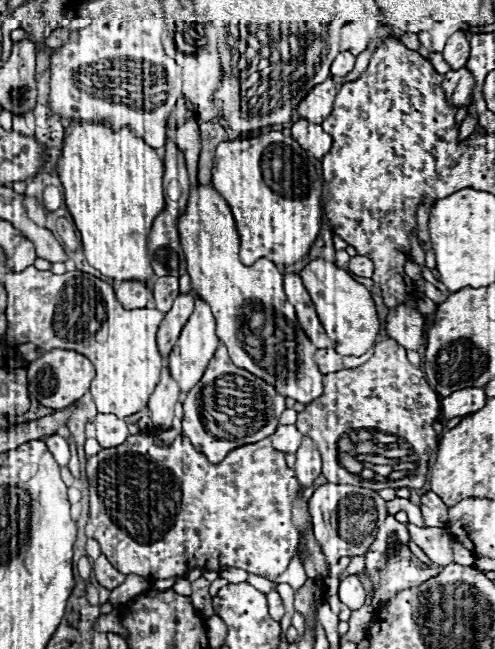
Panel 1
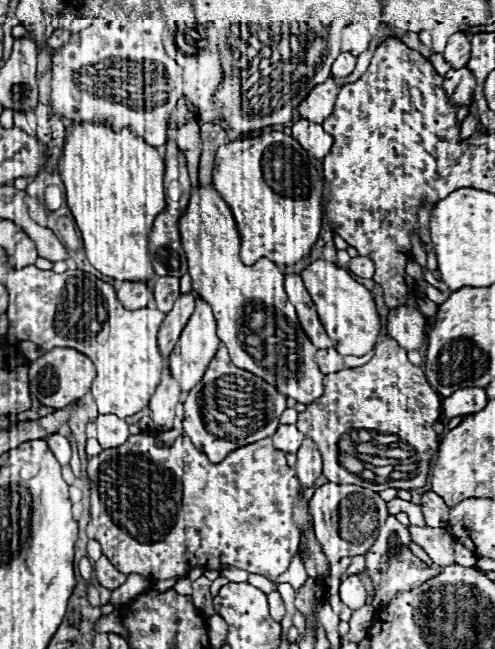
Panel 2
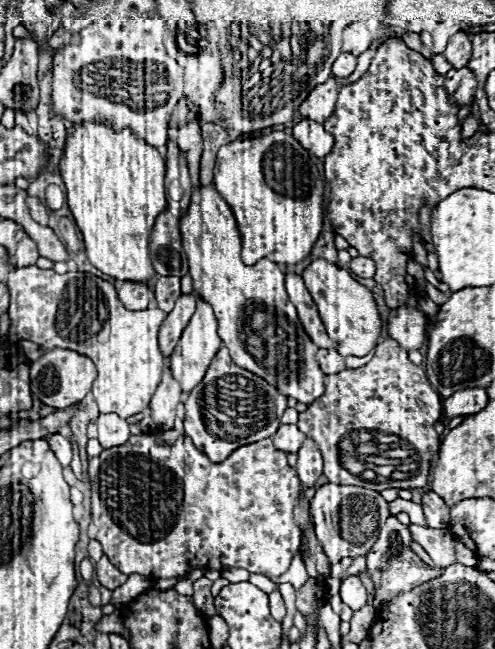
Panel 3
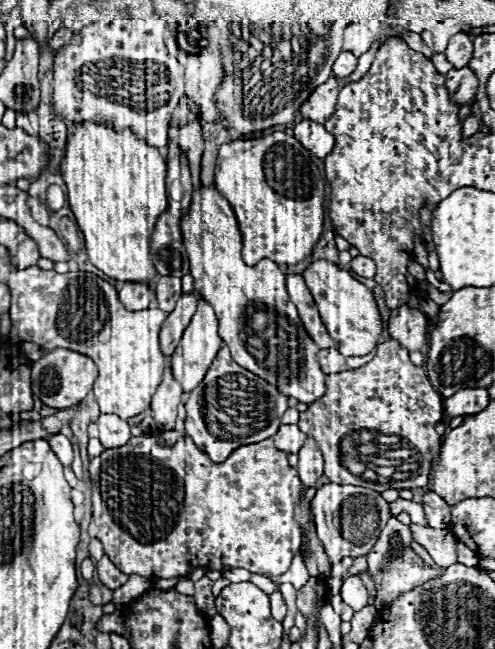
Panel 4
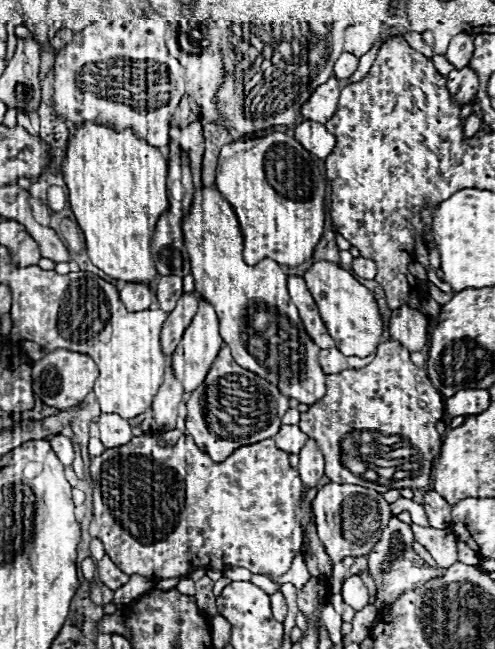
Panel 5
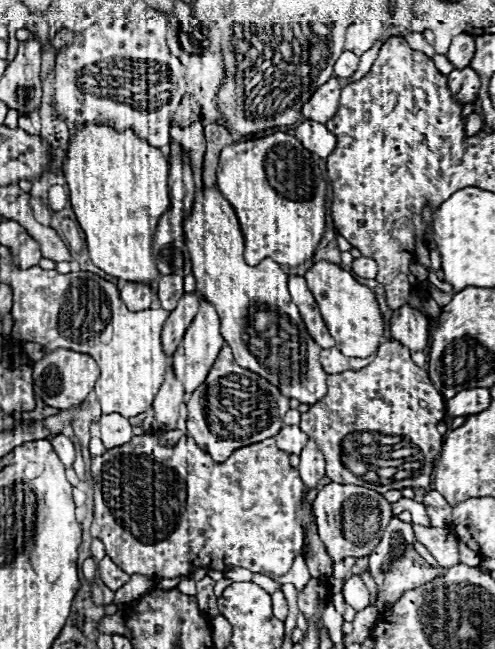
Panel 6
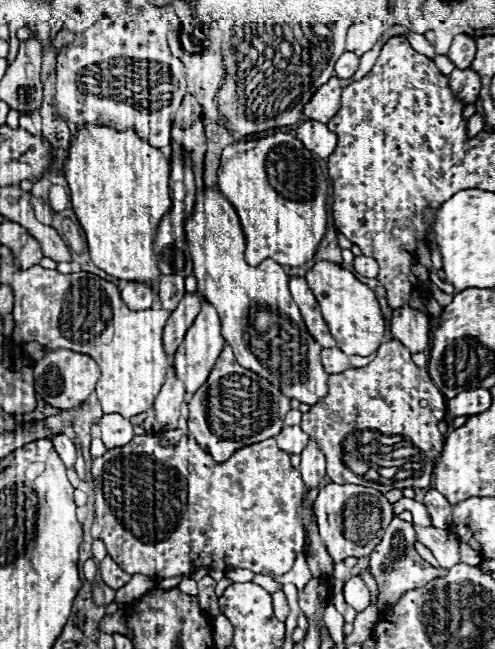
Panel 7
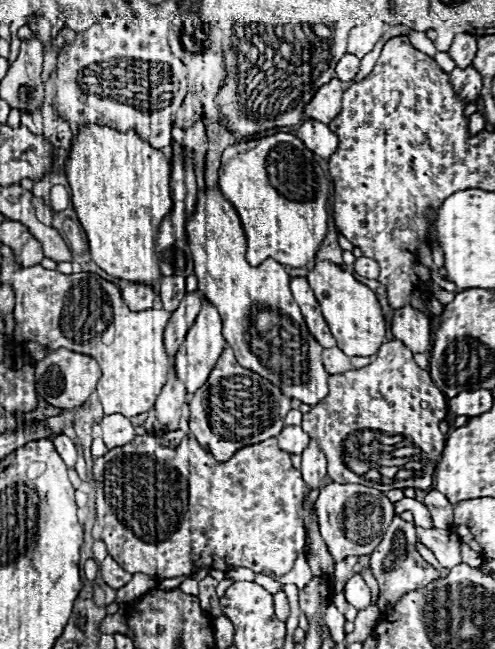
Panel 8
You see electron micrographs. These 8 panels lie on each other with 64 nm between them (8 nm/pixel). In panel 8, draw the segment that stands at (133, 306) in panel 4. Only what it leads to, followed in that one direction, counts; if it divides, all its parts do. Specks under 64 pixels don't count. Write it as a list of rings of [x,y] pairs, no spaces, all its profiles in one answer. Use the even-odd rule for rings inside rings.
[[[130,282],[124,290],[122,290],[122,298],[128,304],[130,310],[148,310],[152,308],[152,300],[154,300],[154,292],[150,286],[138,284],[138,282]]]

